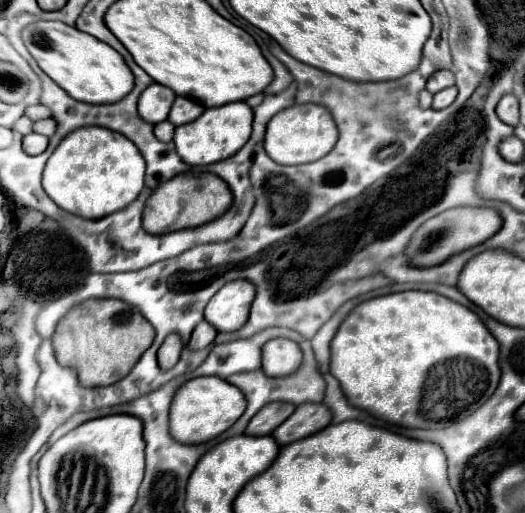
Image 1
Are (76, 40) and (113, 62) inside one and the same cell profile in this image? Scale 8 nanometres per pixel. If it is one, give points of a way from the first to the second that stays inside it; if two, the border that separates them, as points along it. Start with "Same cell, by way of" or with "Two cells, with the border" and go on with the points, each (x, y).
Same cell, by way of (96, 50)

